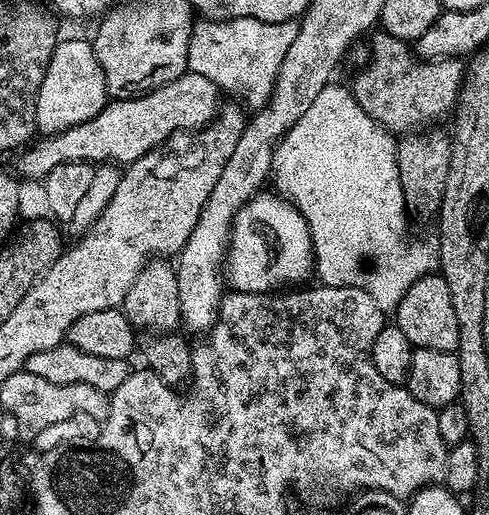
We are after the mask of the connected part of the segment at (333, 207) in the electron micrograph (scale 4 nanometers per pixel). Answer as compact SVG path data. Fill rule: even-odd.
M329 83L320 95L317 95L315 102L307 107L304 115L301 115L298 122L291 126L281 140L274 148L272 183L273 188L277 190L281 196L291 202L301 211L306 220L310 233L311 243L314 245L314 268L313 272L318 273L318 281L323 285L351 285L357 289L368 291L368 295L372 295L372 299L376 299L376 303L383 311L393 311L397 309L400 299L408 291L408 287L412 287L412 283L416 283L416 279L425 277L431 272L436 265L436 249L433 244L430 245L426 241L409 241L406 238L406 221L408 222L408 210L406 200L404 199L404 191L400 187L400 171L398 170L398 141L395 134L384 128L383 125L377 125L370 116L362 110L360 103L356 103L353 92L349 88L346 89L342 85Z

